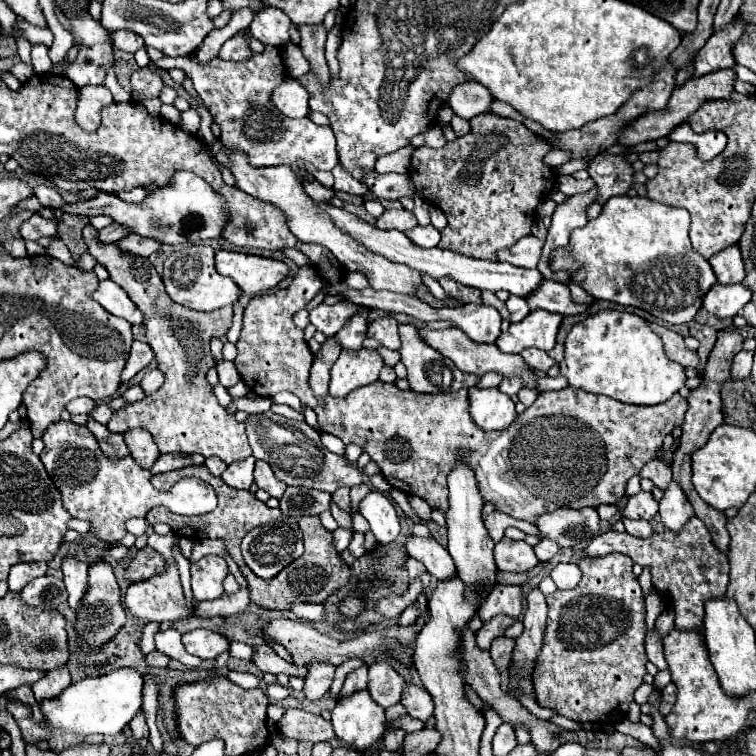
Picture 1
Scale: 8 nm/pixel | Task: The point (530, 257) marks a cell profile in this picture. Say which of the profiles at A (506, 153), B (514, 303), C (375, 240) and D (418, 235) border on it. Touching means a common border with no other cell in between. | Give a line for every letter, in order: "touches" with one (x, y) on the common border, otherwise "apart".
A: touches (510, 245)
B: apart
C: touches (516, 265)
D: apart

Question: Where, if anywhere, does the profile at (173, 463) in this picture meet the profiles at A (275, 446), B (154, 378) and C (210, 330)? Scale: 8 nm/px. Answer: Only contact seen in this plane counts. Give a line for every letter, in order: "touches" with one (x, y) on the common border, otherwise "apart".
A: apart
B: apart
C: touches (184, 454)

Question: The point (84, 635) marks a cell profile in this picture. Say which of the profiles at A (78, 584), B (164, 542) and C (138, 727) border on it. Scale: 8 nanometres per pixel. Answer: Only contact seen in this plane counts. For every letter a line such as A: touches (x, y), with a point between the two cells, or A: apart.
A: touches (86, 588)
B: touches (123, 603)
C: apart

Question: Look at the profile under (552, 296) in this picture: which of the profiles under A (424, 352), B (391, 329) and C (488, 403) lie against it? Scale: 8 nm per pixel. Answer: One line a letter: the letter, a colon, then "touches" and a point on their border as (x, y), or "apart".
A: apart
B: apart
C: apart

